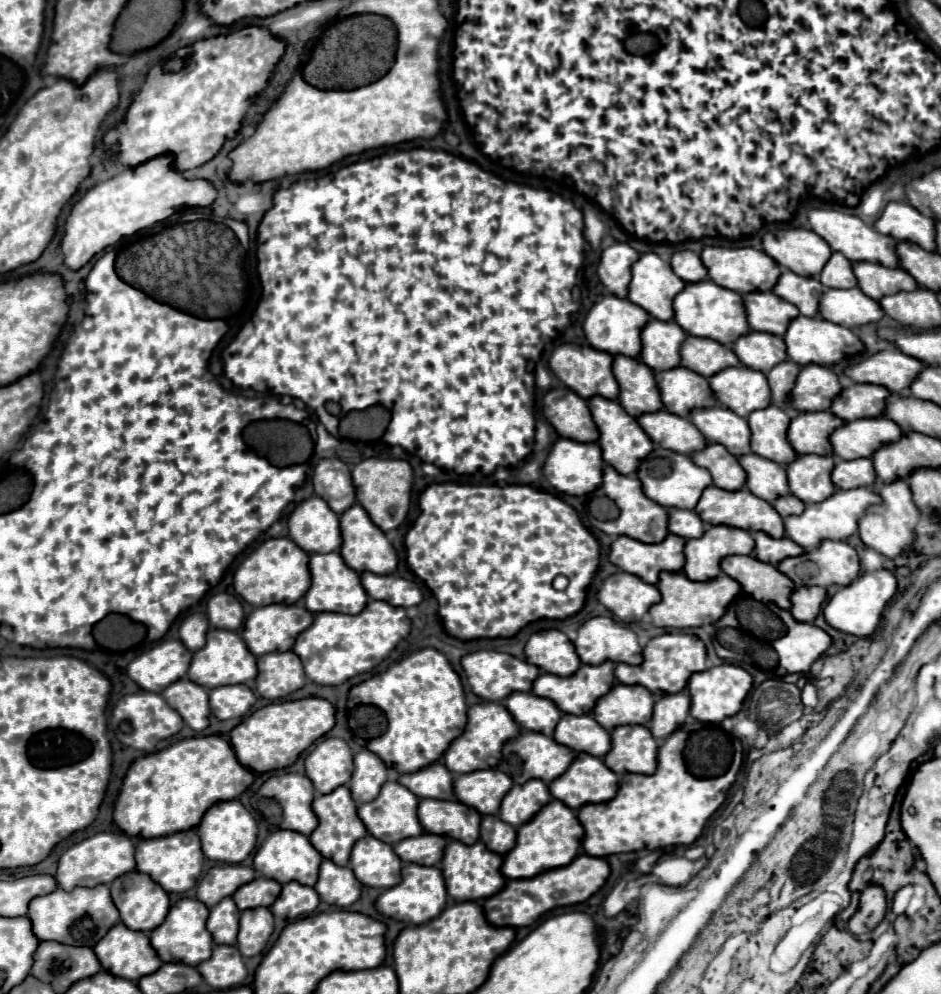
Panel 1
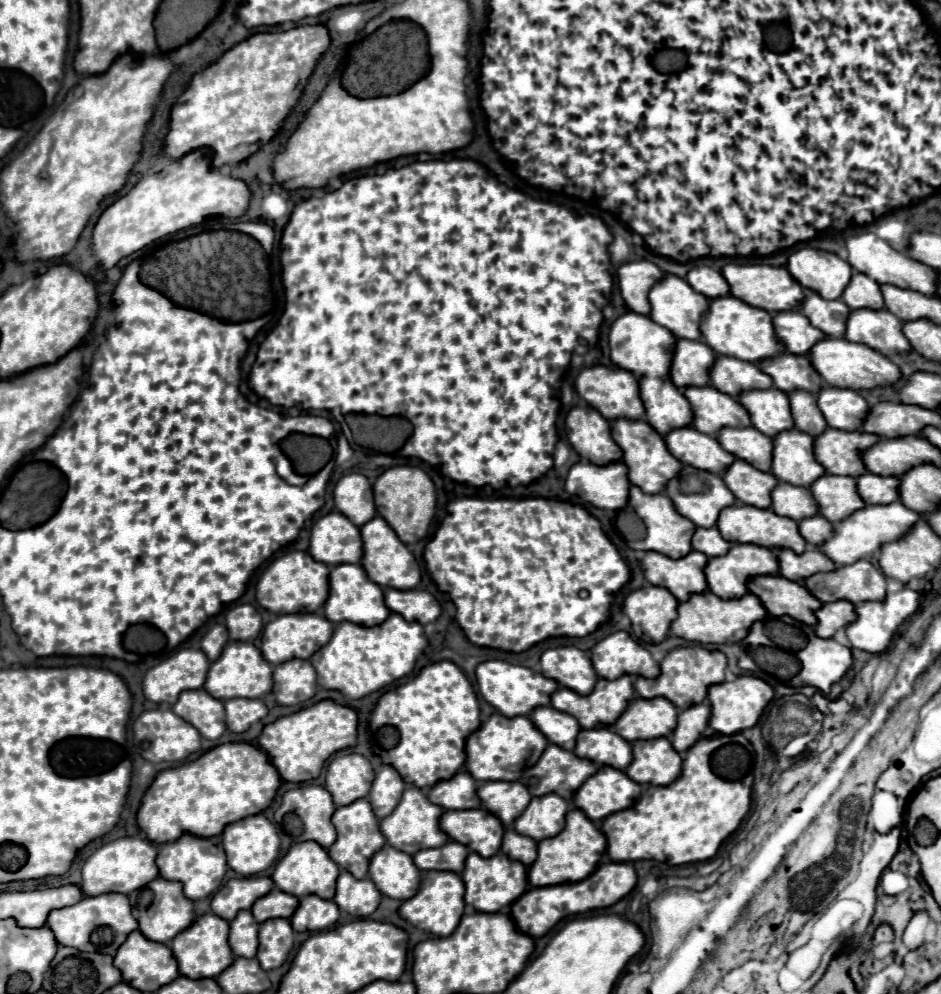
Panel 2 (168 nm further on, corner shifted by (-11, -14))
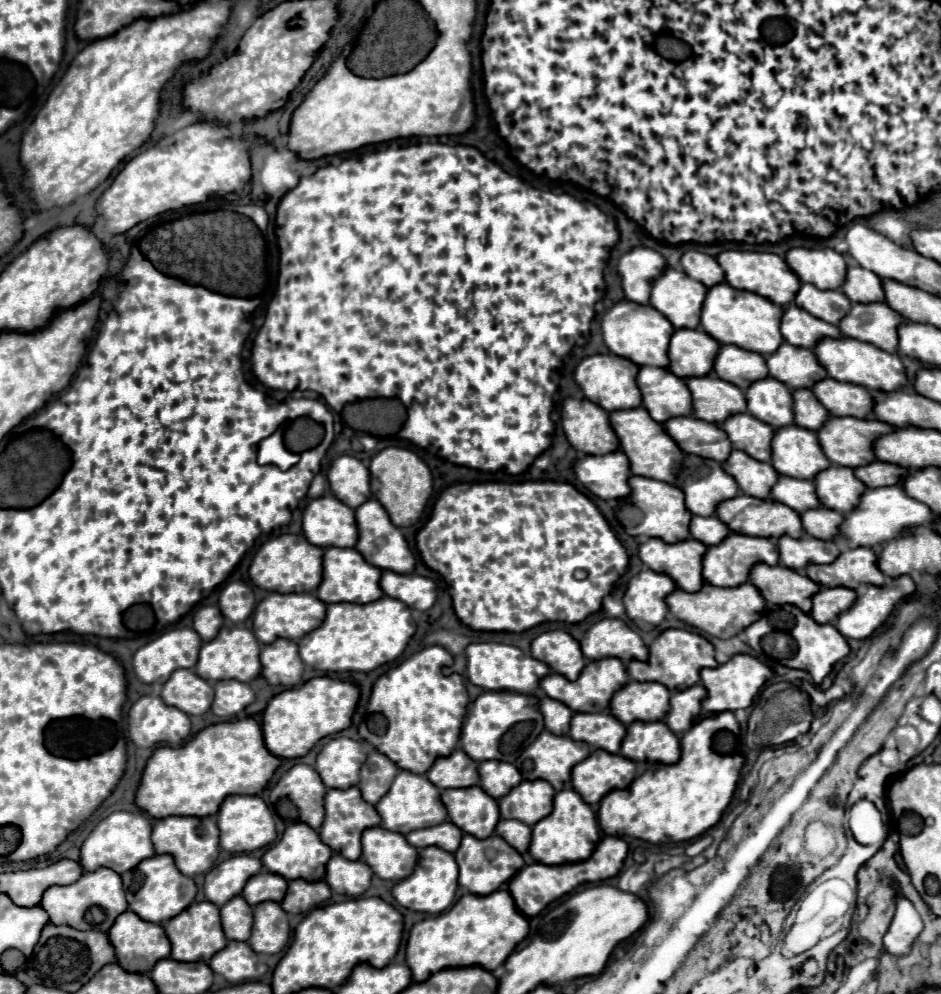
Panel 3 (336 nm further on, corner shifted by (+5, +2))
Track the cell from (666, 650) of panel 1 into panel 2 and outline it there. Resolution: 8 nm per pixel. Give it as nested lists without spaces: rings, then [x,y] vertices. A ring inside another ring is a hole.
[[[674,648],[660,662],[660,676],[654,680],[638,678],[634,682],[634,690],[642,698],[662,696],[662,698],[670,700],[676,708],[684,710],[684,708],[690,708],[694,704],[700,704],[706,698],[708,688],[712,684],[724,682],[724,670],[726,670],[726,656],[718,650],[710,652],[704,648]]]

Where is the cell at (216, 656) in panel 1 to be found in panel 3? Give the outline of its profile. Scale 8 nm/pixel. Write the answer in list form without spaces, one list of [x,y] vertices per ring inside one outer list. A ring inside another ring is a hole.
[[[222,626],[214,640],[202,644],[200,658],[198,658],[198,664],[196,664],[194,670],[200,678],[212,680],[212,682],[226,680],[226,678],[234,678],[234,680],[240,680],[240,682],[250,682],[260,674],[260,642],[246,628]]]

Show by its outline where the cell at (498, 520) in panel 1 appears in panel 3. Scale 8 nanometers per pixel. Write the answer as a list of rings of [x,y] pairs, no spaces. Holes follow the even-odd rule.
[[[480,482],[480,484],[454,484],[454,486],[448,486],[440,494],[440,498],[436,500],[428,524],[418,532],[416,544],[418,544],[418,550],[420,550],[422,560],[426,562],[426,566],[436,570],[438,574],[442,574],[442,578],[446,580],[448,592],[452,596],[452,604],[454,604],[454,610],[456,610],[458,618],[466,626],[470,626],[472,630],[484,630],[484,632],[514,632],[514,634],[520,634],[520,632],[530,630],[530,628],[542,624],[542,622],[556,622],[556,620],[558,622],[570,622],[570,624],[582,622],[586,616],[600,610],[602,598],[612,592],[618,576],[622,576],[628,570],[626,548],[622,546],[622,542],[612,532],[608,520],[602,516],[602,512],[594,506],[594,502],[590,498],[586,498],[582,492],[578,492],[572,484],[566,484],[566,482],[516,482],[516,484]],[[578,568],[588,568],[588,578],[576,580],[574,570],[578,570]]]

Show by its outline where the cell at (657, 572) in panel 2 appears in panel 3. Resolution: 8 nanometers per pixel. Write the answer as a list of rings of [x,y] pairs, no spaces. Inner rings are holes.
[[[650,538],[640,546],[640,558],[654,572],[668,574],[682,590],[698,592],[704,586],[700,560],[706,550],[708,548],[694,538],[678,544],[666,544],[660,538]]]

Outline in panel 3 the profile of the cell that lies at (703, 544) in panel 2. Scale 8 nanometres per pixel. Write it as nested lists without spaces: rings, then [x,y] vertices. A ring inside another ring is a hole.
[[[694,516],[690,522],[690,534],[694,540],[700,540],[706,546],[712,544],[720,544],[720,540],[724,540],[724,536],[728,536],[728,528],[724,528],[724,524],[720,524],[720,520],[716,520],[716,516]]]

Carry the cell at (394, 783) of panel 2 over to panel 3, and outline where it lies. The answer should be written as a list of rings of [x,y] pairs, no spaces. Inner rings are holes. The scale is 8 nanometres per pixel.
[[[374,750],[360,770],[358,788],[362,792],[362,798],[368,804],[378,804],[380,798],[388,792],[396,774],[398,774],[396,764],[392,764],[392,760],[388,760],[382,752]]]

